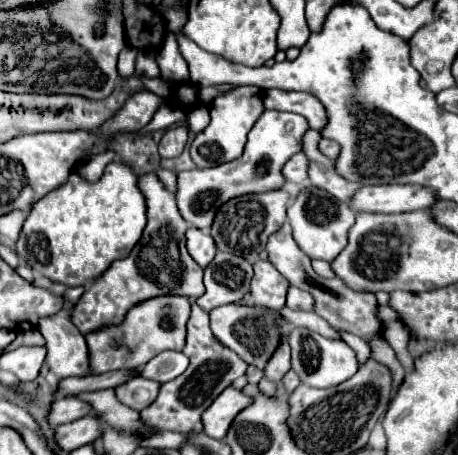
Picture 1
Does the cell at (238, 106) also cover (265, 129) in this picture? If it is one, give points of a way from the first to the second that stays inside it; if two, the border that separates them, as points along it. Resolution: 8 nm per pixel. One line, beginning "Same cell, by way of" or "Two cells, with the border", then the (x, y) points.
Two cells, with the border (197, 169), (215, 168), (216, 166), (237, 160), (243, 154), (247, 135), (255, 126), (258, 118), (265, 112), (265, 109)

